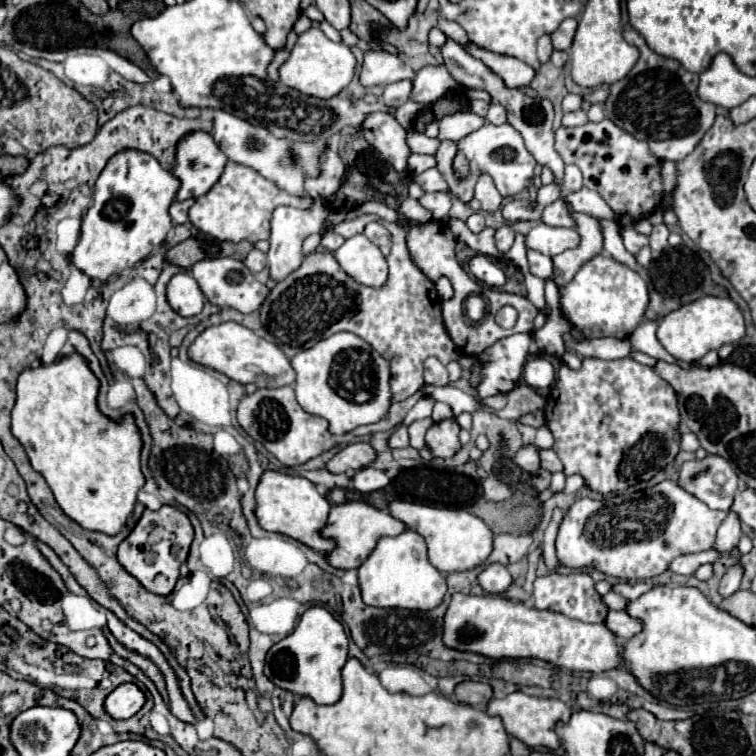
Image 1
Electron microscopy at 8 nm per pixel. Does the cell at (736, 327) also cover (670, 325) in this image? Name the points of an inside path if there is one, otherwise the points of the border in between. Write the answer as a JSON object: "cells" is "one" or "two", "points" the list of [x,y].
{"cells":"one","points":[[703,323]]}

